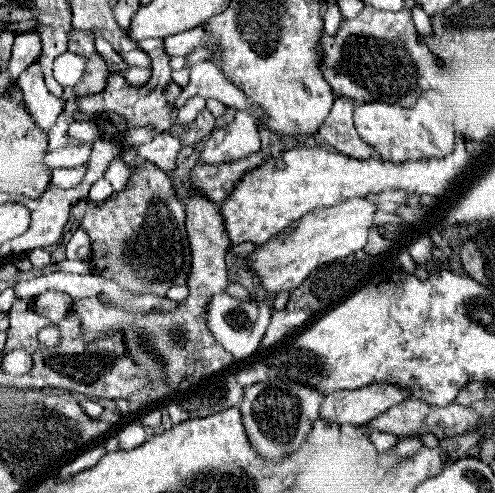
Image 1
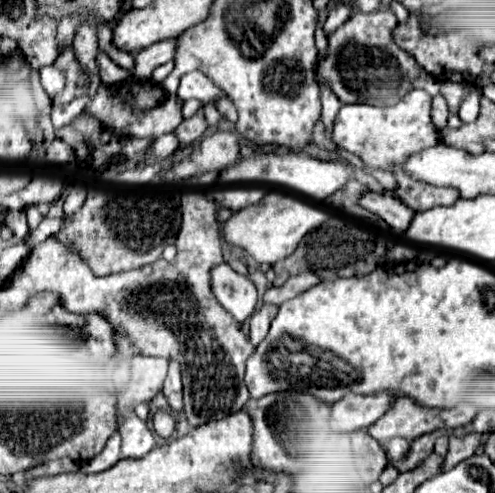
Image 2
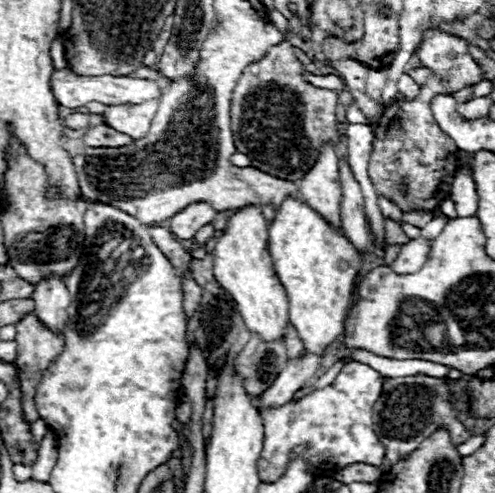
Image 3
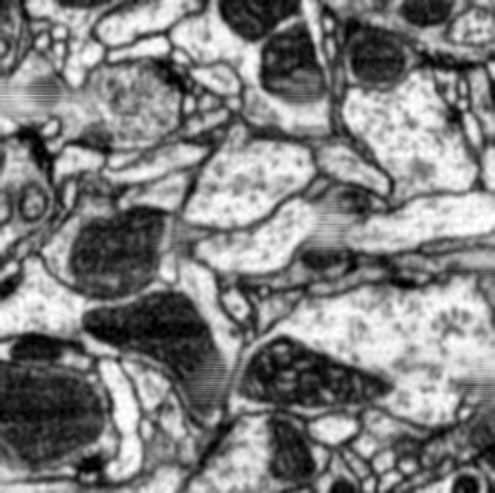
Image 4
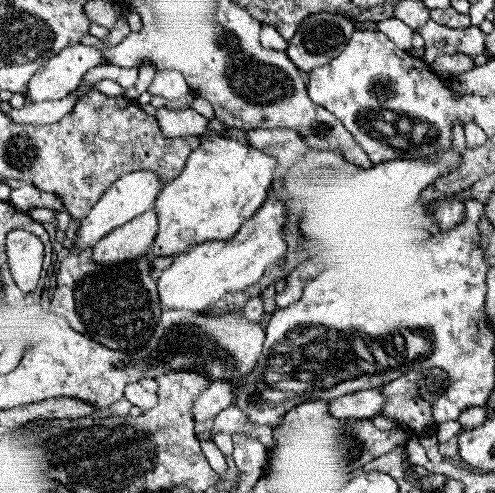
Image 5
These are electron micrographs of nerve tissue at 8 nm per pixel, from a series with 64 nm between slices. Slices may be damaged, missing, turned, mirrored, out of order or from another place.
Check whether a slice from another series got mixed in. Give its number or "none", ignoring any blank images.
none

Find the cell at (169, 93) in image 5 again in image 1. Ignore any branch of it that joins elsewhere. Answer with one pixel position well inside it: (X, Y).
(242, 138)

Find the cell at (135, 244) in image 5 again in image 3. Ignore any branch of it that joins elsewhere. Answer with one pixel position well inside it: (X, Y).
(318, 188)

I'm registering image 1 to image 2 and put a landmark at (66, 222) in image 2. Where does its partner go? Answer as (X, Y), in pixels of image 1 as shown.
(69, 262)

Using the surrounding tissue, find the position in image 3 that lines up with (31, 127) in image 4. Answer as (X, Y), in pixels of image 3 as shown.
(410, 60)

